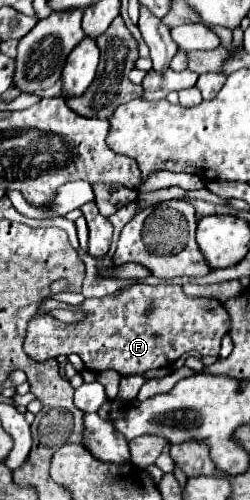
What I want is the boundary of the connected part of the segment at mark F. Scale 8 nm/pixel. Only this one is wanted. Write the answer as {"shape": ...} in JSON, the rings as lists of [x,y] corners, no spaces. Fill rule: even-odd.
{"shape":[[[138,283],[102,299],[84,299],[76,309],[86,311],[88,317],[76,325],[54,319],[48,315],[52,309],[72,309],[72,305],[44,301],[42,311],[46,315],[40,313],[30,321],[24,341],[24,349],[32,359],[46,361],[76,353],[88,371],[100,373],[114,369],[124,377],[166,367],[190,351],[216,357],[222,337],[230,331],[230,317],[220,301],[210,297],[188,297],[180,285]]]}

